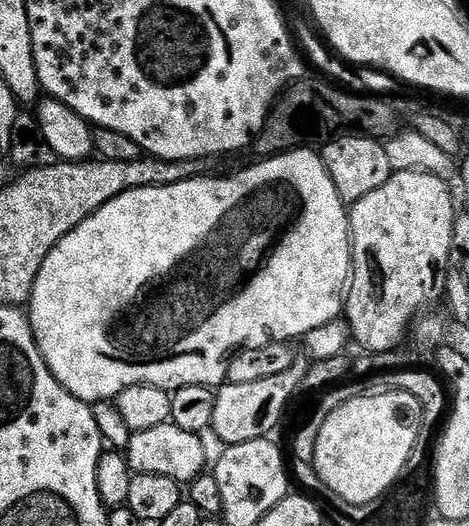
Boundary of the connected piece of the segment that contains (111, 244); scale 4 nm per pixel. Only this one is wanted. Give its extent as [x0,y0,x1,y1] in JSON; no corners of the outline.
[28,148,352,404]

